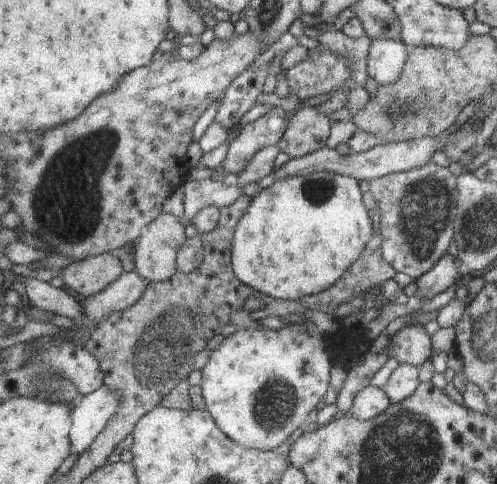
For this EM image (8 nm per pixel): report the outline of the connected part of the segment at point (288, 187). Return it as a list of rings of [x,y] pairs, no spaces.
[[[327,171],[287,177],[280,182],[275,181],[252,198],[236,226],[231,266],[240,282],[262,294],[282,301],[306,299],[335,284],[360,258],[373,232],[369,212],[356,179]]]

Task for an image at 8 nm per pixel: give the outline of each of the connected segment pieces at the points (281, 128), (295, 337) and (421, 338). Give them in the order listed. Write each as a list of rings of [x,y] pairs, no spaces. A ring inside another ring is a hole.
[[[270,108],[269,113],[244,126],[238,138],[232,141],[222,162],[225,174],[242,174],[260,150],[268,146],[282,146],[283,135],[289,124],[288,117],[289,114],[282,108]]]
[[[309,323],[308,324],[289,324],[281,330],[273,330],[266,328],[249,330],[240,328],[240,330],[234,335],[228,336],[224,340],[224,344],[219,346],[214,350],[208,359],[206,366],[202,371],[202,384],[200,385],[202,397],[204,398],[204,403],[206,404],[206,411],[215,419],[216,426],[220,428],[230,438],[234,440],[239,446],[244,446],[244,448],[250,448],[260,451],[274,451],[274,448],[281,446],[287,438],[296,430],[301,424],[306,420],[309,420],[309,414],[318,406],[318,402],[325,398],[328,392],[328,387],[330,385],[330,371],[333,366],[336,365],[335,358],[330,356],[337,356],[334,353],[334,347],[328,338],[318,333]]]
[[[420,324],[403,326],[390,337],[387,347],[390,358],[395,358],[398,364],[410,364],[417,368],[430,360],[434,350],[431,336]]]

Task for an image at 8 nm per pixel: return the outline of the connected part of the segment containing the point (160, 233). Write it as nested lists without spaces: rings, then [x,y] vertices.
[[[168,212],[147,227],[138,242],[135,264],[138,272],[150,283],[171,280],[179,271],[179,251],[189,240],[186,227],[182,219]]]

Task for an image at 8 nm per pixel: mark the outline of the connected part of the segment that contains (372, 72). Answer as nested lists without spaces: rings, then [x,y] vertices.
[[[374,38],[368,52],[368,76],[377,85],[393,84],[400,78],[407,58],[407,46],[401,41]]]

